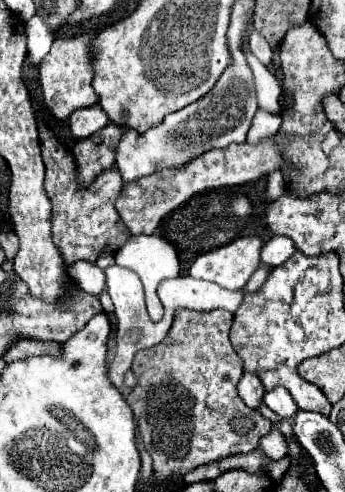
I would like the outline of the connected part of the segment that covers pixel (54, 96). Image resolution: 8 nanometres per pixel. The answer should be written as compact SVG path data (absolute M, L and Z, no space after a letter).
M79 34L59 36L51 52L39 64L39 82L45 94L45 106L59 120L65 120L73 110L83 106L93 106L99 102L99 96L91 86L91 50L87 50L87 38L79 38Z

